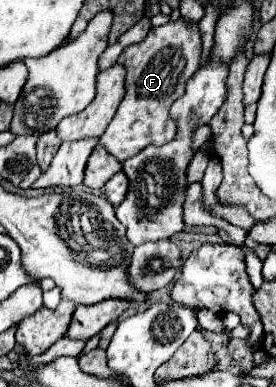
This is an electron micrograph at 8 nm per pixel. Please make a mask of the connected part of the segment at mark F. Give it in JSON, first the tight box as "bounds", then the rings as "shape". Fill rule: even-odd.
{"bounds":[99,20,201,162],"shape":[[[185,20],[167,22],[165,26],[151,28],[143,42],[125,48],[119,64],[125,66],[125,98],[121,100],[115,118],[107,126],[99,144],[113,154],[119,162],[135,156],[149,144],[167,144],[177,134],[177,126],[169,116],[171,104],[183,96],[187,80],[197,72],[201,60],[201,34],[197,24]]]}

